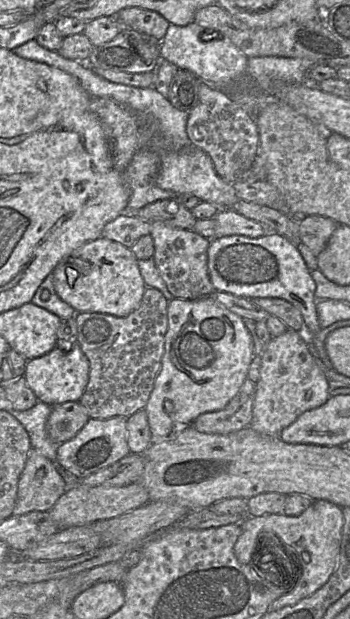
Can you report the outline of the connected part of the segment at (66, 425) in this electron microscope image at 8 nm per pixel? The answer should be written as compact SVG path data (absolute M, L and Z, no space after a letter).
M68 401L52 406L46 423L49 438L61 444L73 438L90 419L79 401Z

